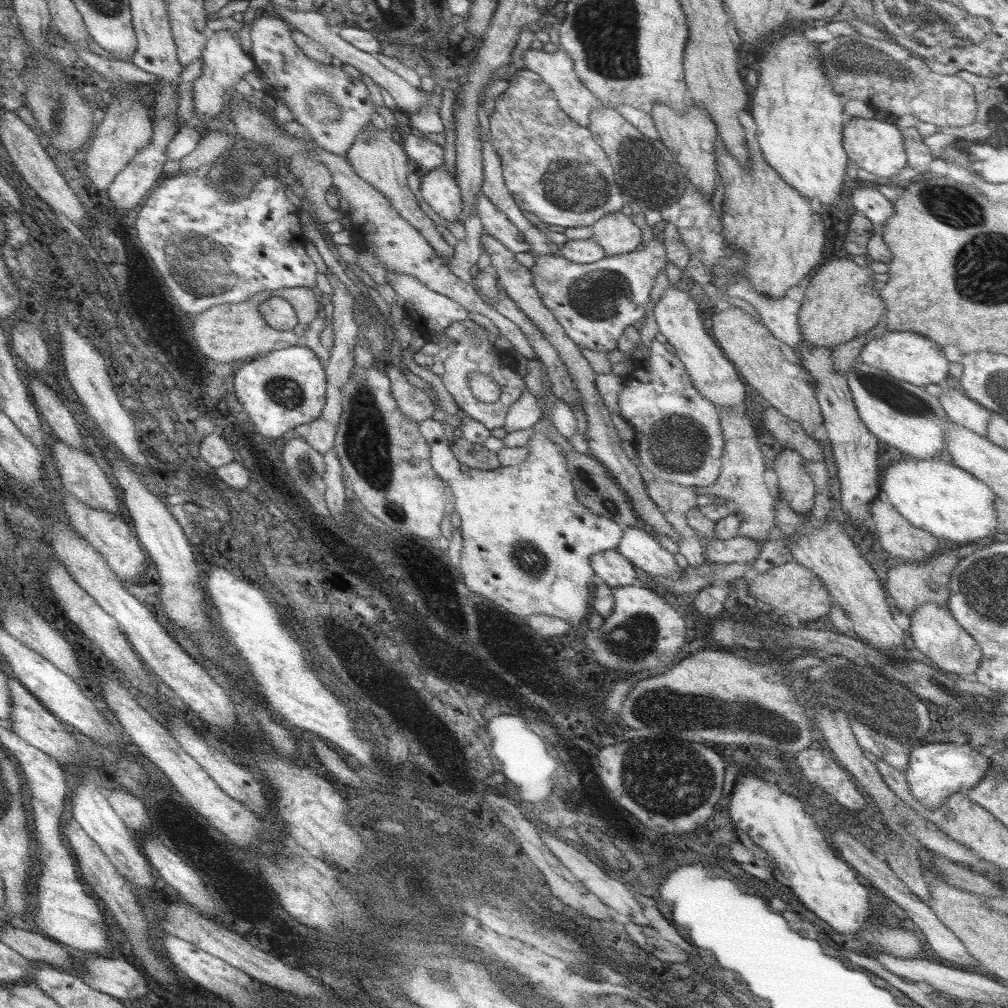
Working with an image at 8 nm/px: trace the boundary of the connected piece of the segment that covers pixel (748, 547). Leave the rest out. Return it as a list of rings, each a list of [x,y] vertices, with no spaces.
[[[736,535],[729,539],[709,539],[705,560],[714,564],[754,562],[762,544],[747,536]]]

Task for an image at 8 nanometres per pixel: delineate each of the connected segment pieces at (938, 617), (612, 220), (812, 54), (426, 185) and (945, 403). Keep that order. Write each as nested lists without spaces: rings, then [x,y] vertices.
[[[934,602],[918,607],[910,615],[909,632],[915,647],[924,656],[930,658],[938,666],[937,668],[956,675],[976,673],[983,652],[976,640],[973,640],[972,636],[958,625],[947,607],[934,605]]]
[[[617,211],[603,216],[592,225],[594,239],[606,256],[628,254],[642,246],[642,231],[630,216]]]
[[[790,31],[790,33],[784,35],[784,37],[771,41],[770,44],[767,47],[768,51],[764,53],[764,59],[760,61],[758,68],[759,83],[755,87],[752,104],[750,104],[750,112],[752,112],[752,118],[754,118],[756,122],[756,142],[760,145],[760,152],[762,152],[762,157],[764,157],[764,161],[766,161],[768,167],[772,167],[772,169],[780,175],[780,178],[784,180],[784,183],[795,188],[802,197],[808,200],[816,198],[816,201],[830,209],[832,205],[838,205],[838,203],[840,203],[840,196],[844,194],[844,178],[846,178],[846,168],[849,164],[849,159],[843,148],[842,132],[847,121],[847,115],[843,107],[842,97],[832,90],[830,81],[823,73],[823,68],[819,61],[821,58],[819,58],[819,52],[817,52],[818,43],[810,43],[800,31]]]
[[[442,167],[420,177],[420,190],[426,203],[440,218],[455,222],[462,213],[462,196],[455,177]]]
[[[944,383],[943,390],[944,393],[937,399],[946,411],[949,420],[954,422],[954,425],[964,427],[978,436],[986,437],[986,429],[988,429],[988,422],[992,418],[993,412]]]

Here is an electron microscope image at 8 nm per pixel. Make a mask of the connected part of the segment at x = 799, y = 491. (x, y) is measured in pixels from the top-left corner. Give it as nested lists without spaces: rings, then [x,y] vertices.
[[[784,449],[775,461],[773,470],[778,476],[781,496],[792,510],[809,513],[814,508],[818,491],[808,474],[806,460],[792,449]]]

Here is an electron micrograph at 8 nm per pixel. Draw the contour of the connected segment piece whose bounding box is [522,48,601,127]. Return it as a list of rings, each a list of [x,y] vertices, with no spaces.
[[[560,48],[556,52],[546,52],[543,49],[528,49],[524,52],[522,62],[525,68],[535,72],[550,87],[555,94],[559,107],[576,124],[588,127],[589,116],[594,107],[599,107],[601,102],[584,86],[573,69],[572,57]]]

